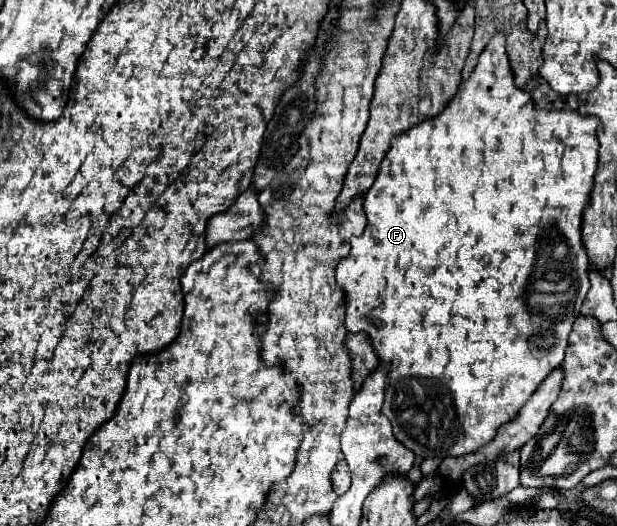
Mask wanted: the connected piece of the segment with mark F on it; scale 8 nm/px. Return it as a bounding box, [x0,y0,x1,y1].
[336,32,598,456]

